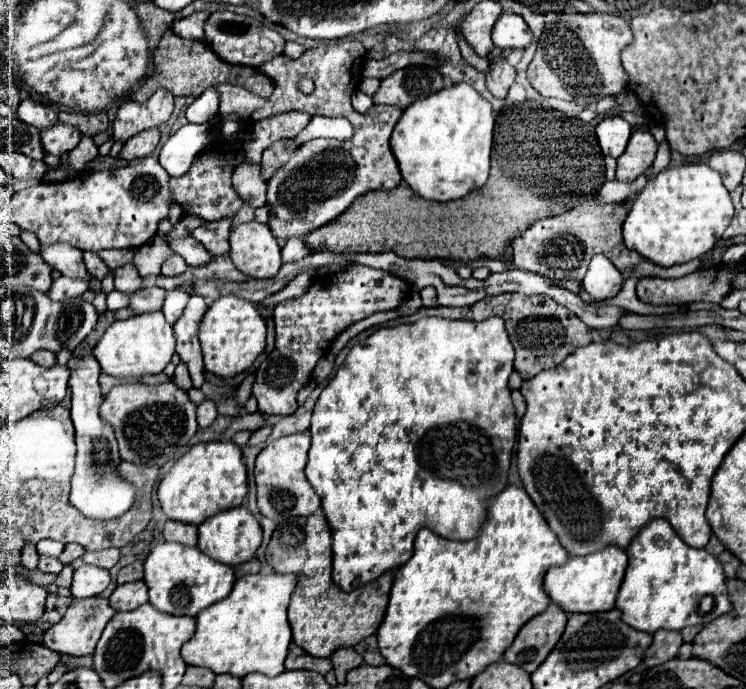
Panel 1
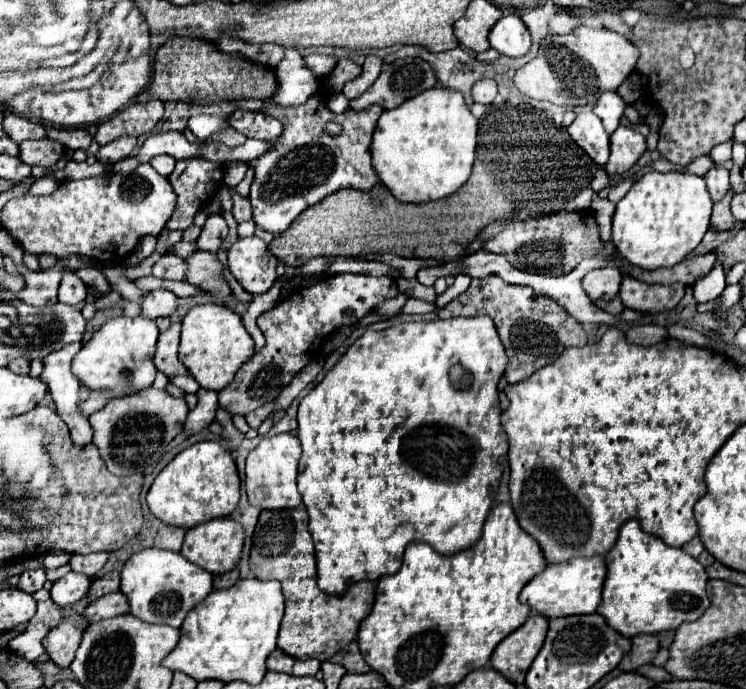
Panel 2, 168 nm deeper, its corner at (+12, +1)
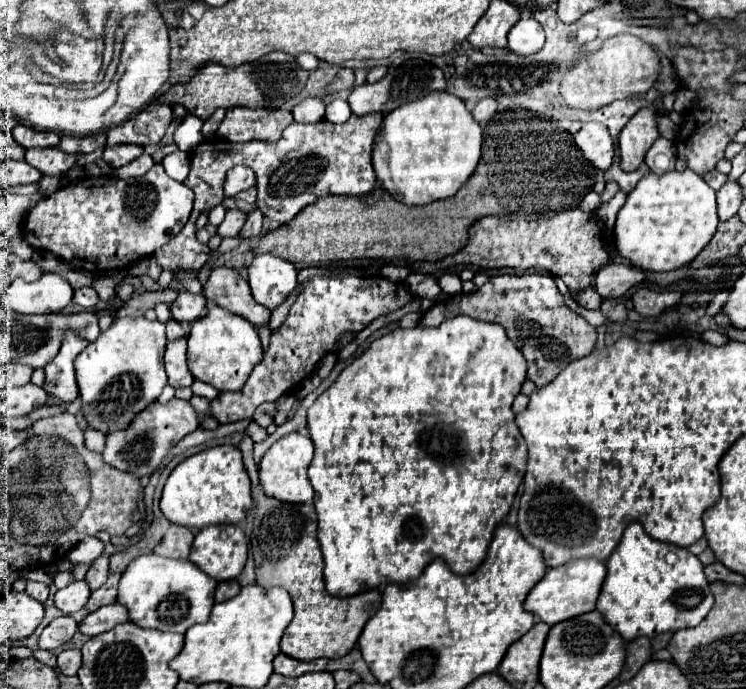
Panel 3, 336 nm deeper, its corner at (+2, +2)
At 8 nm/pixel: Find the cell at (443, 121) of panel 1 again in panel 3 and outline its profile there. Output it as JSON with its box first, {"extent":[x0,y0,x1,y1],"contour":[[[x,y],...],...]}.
{"extent":[372,91,482,205],"contour":[[[446,91],[428,93],[426,97],[414,103],[400,105],[398,109],[394,109],[384,117],[372,149],[372,167],[376,179],[388,193],[392,193],[396,201],[404,205],[428,205],[452,197],[468,181],[468,177],[474,173],[480,161],[480,147],[482,147],[482,127],[474,121],[464,101]]]}

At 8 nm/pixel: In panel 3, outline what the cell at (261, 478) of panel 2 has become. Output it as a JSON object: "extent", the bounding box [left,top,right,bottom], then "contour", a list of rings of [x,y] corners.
{"extent":[258,433,314,503],"contour":[[[292,433],[292,435],[286,435],[282,439],[278,439],[262,457],[260,465],[258,465],[258,471],[260,471],[260,483],[262,483],[262,489],[268,497],[274,497],[274,499],[280,499],[280,501],[286,501],[286,503],[310,503],[314,493],[312,493],[312,485],[308,481],[308,465],[312,461],[312,453],[314,453],[314,447],[312,447],[312,441],[310,437],[306,435],[300,435],[300,433]]]}

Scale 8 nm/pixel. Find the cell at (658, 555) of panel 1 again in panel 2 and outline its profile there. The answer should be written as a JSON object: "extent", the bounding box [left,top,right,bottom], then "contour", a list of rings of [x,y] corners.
{"extent":[596,518,710,638],"contour":[[[636,518],[622,526],[616,546],[606,554],[606,564],[608,574],[596,612],[604,614],[608,626],[628,638],[674,630],[682,622],[698,620],[710,608],[704,566],[682,548],[672,548],[658,536],[644,532]]]}

